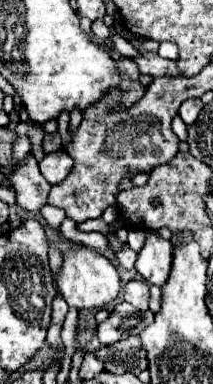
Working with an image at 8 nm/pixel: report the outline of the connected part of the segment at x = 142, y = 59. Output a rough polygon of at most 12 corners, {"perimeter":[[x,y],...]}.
{"perimeter":[[138,53],[132,61],[140,73],[178,75],[174,61],[158,53]]}

